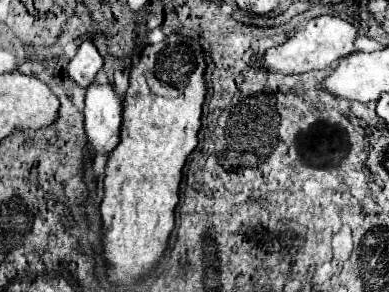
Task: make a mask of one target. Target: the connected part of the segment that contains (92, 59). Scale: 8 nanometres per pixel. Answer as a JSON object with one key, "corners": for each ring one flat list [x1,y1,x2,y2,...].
{"corners":[[85,40,79,46,77,56,67,64,67,74,71,80,87,88,95,80,95,74,99,72,101,66,103,66,103,58,97,52,95,44,91,40]]}

